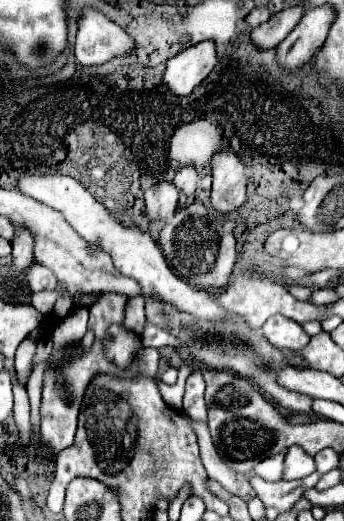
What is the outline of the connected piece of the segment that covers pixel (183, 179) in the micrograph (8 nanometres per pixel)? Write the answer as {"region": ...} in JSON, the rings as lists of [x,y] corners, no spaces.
{"region":[[[184,166],[176,172],[172,182],[178,186],[178,190],[182,190],[186,196],[190,196],[198,188],[198,172],[194,166]]]}

